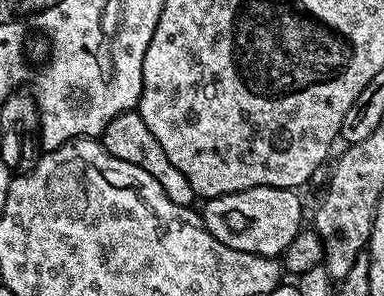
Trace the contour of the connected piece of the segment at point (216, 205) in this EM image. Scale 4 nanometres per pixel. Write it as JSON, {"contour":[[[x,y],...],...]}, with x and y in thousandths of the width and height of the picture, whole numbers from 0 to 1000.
{"contour":[[[672,628],[651,642],[630,642],[586,662],[557,662],[526,703],[531,774],[578,831],[599,831],[599,845],[630,845],[641,858],[674,865],[737,868],[745,831],[766,818],[766,804],[786,777],[781,757],[792,743],[792,703],[768,645],[755,635],[706,635]]]}

